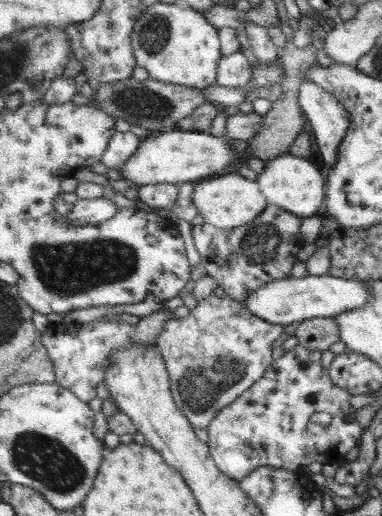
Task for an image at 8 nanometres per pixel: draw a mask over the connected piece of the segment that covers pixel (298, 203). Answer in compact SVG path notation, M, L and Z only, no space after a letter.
M290 153L267 161L256 182L260 184L269 204L285 208L285 211L293 212L301 218L315 215L325 199L326 180L313 161Z

